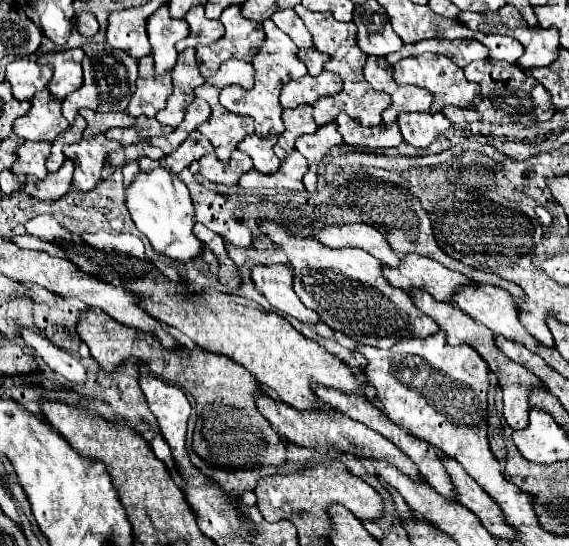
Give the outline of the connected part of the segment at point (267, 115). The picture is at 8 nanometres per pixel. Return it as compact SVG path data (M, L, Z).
M264 20L262 22L264 32L266 32L266 40L264 46L260 48L260 52L254 56L252 66L256 68L256 84L252 90L244 90L242 86L226 86L220 94L220 104L224 104L226 110L236 112L236 114L244 114L254 118L256 124L256 134L262 138L268 136L280 136L284 132L284 124L282 124L282 106L280 106L280 90L286 82L290 82L292 78L304 76L306 74L306 66L296 58L298 46L272 22L272 20Z

